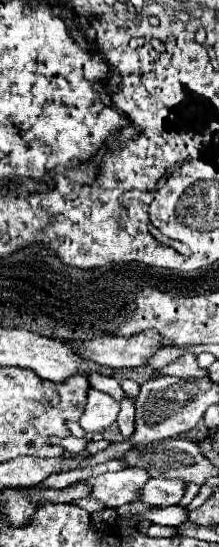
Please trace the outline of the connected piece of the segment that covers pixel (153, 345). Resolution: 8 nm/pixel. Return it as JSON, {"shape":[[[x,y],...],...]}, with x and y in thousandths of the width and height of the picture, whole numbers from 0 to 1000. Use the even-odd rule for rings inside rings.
{"shape":[[[671,601],[607,616],[434,616],[416,623],[333,623],[352,634],[388,634],[388,653],[452,667],[562,675],[562,671],[671,671],[680,656],[744,634],[744,612],[708,601]]]}

